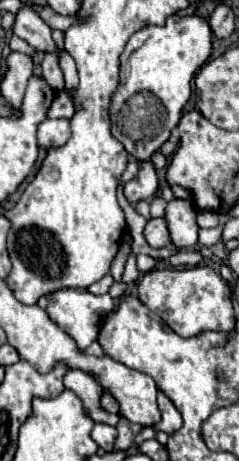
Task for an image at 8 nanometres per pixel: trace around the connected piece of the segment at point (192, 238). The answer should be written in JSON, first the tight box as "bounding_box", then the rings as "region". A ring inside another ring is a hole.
{"bounding_box":[165,199,197,249],"region":[[[173,199],[165,209],[165,223],[171,235],[171,241],[177,249],[195,249],[197,247],[197,211],[191,201]]]}

